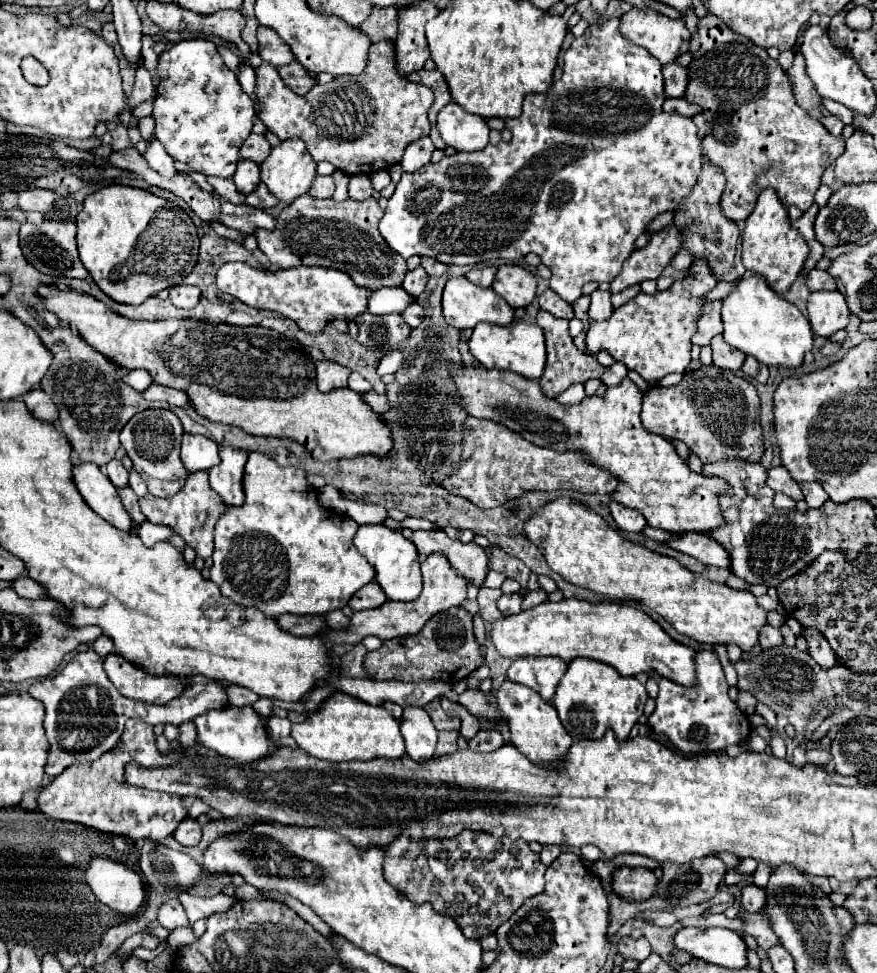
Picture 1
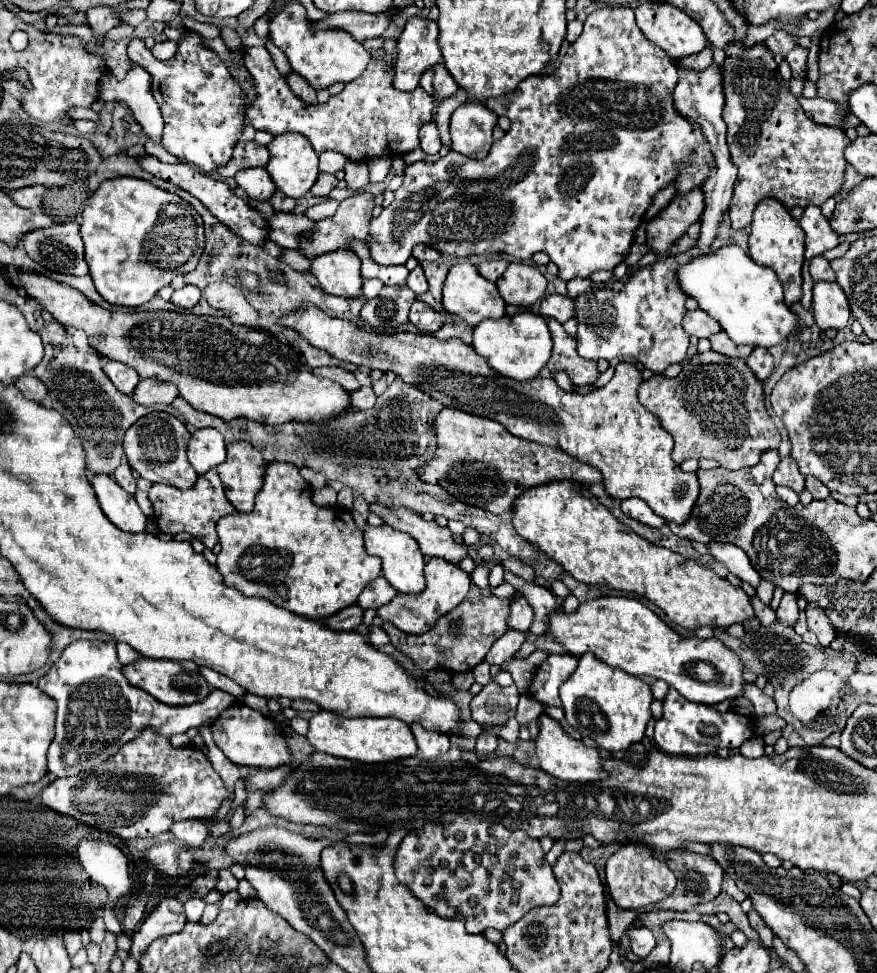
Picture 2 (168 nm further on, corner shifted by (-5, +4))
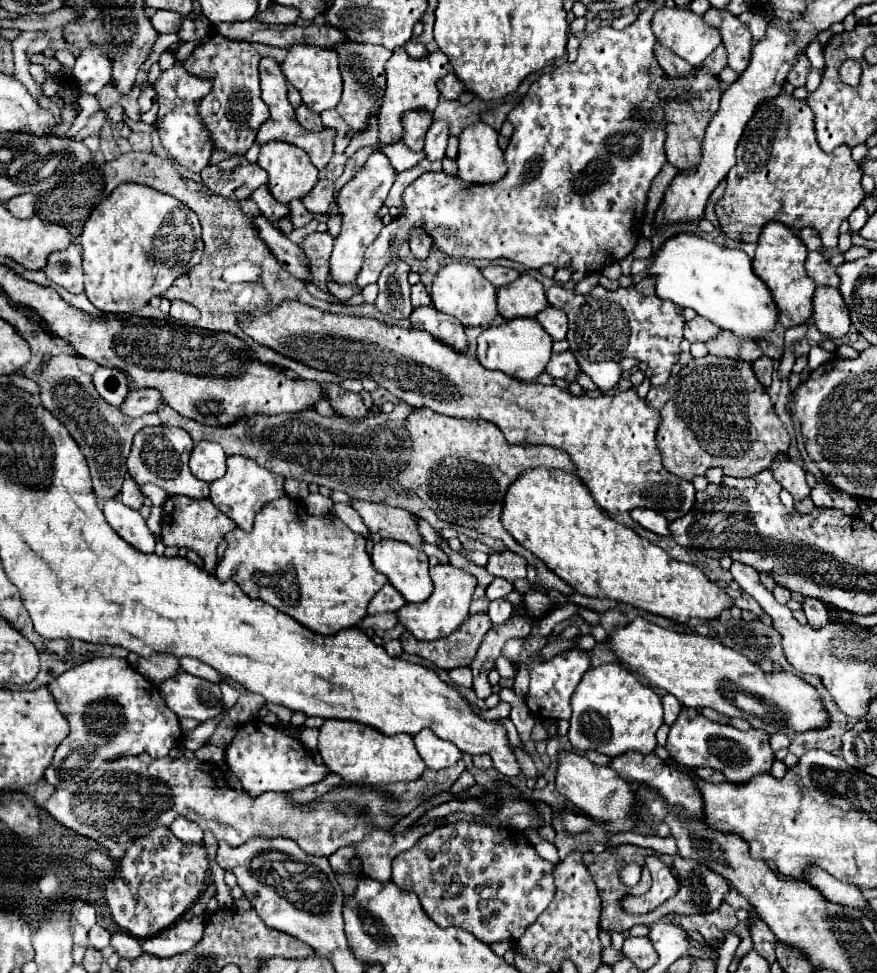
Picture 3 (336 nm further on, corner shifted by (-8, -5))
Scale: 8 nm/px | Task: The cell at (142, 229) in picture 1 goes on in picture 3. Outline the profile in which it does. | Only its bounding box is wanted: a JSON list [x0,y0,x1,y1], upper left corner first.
[80,183,204,313]

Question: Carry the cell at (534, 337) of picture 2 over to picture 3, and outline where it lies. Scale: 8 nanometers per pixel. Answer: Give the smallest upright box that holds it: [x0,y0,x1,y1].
[476,317,552,383]

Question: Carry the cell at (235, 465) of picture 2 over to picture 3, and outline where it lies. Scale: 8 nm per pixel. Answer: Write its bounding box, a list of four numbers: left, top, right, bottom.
[210,455,284,531]

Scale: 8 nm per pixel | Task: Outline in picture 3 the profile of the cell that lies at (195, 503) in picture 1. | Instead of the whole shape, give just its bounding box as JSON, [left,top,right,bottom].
[162,495,236,573]

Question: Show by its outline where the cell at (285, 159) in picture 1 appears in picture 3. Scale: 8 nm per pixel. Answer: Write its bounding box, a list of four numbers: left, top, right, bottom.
[258,141,318,203]

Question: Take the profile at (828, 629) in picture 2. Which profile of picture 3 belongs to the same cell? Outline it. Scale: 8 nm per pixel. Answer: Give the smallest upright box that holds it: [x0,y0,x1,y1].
[804,599,828,629]

